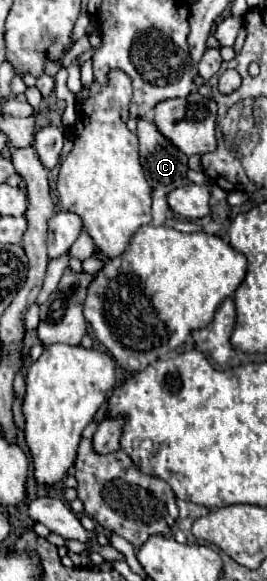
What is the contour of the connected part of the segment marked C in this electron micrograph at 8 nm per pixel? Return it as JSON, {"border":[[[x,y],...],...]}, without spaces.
{"border":[[[137,119],[139,159],[153,197],[165,197],[169,191],[185,185],[189,161],[167,137],[161,135],[157,125],[147,119]]]}

